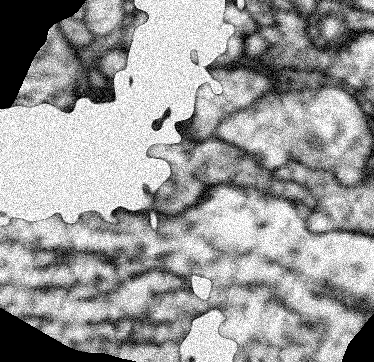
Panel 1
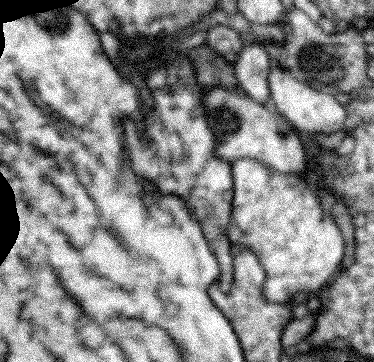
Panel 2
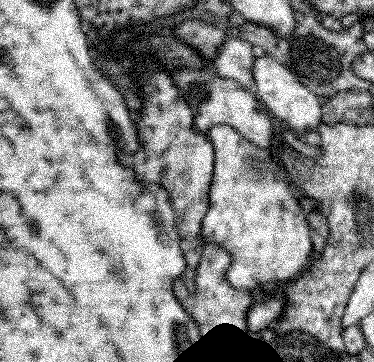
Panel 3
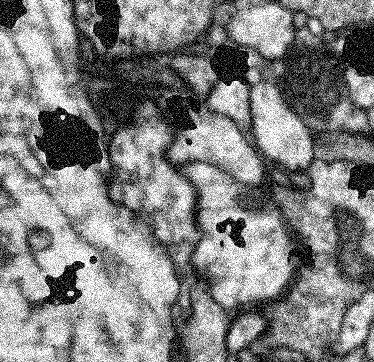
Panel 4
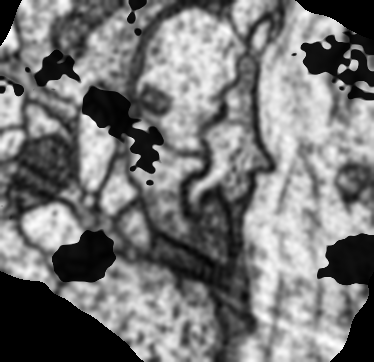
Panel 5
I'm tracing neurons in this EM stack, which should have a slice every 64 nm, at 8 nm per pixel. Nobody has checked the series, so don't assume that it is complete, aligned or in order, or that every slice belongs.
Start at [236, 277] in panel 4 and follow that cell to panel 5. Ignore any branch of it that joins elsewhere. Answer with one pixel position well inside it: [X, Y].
[193, 55]

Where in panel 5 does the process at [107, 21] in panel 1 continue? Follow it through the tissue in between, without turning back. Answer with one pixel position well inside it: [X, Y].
[51, 224]

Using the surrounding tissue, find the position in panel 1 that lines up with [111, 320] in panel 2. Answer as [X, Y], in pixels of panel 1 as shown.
[286, 331]

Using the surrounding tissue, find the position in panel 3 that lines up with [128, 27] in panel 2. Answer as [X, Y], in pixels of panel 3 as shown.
[102, 10]

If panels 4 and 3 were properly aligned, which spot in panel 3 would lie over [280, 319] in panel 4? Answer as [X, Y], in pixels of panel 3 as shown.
[292, 298]

